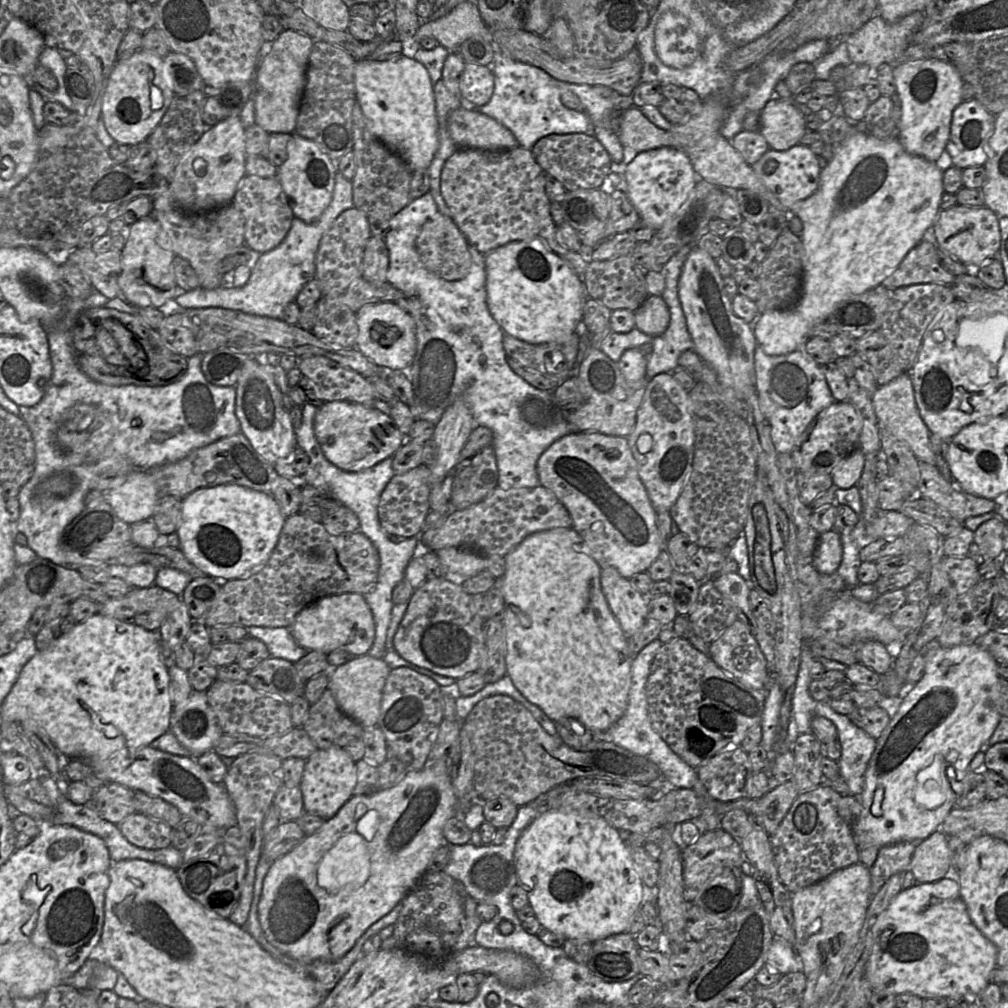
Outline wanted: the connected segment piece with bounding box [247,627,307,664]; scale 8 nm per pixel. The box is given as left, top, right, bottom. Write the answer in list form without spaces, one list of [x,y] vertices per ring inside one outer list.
[[[249,627],[247,631],[249,636],[266,645],[271,657],[285,659],[294,664],[307,653],[287,627]]]

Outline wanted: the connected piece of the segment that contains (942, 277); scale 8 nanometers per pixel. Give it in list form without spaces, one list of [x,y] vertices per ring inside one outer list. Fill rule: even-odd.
[[[922,240],[906,254],[882,285],[887,290],[922,283],[950,285],[954,277],[940,264],[936,245]]]

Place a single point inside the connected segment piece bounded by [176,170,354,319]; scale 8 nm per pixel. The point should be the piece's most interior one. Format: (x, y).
(277, 277)

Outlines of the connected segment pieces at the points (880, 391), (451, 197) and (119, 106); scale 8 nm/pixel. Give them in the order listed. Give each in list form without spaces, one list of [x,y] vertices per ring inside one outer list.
[[[909,372],[901,374],[888,384],[878,386],[872,395],[872,402],[880,428],[886,429],[903,441],[920,462],[935,465],[936,456],[930,444],[931,432],[919,414]]]
[[[516,147],[508,150],[501,150],[501,151],[486,151],[486,150],[479,150],[479,149],[471,149],[471,148],[458,148],[452,156],[450,156],[441,173],[441,192],[446,202],[447,207],[451,211],[451,218],[456,223],[460,231],[466,237],[469,245],[474,246],[480,253],[483,255],[488,254],[492,250],[504,246],[510,242],[514,241],[527,241],[533,238],[539,238],[543,240],[546,246],[554,253],[556,253],[560,258],[565,260],[573,269],[574,271],[582,277],[587,269],[587,266],[590,262],[589,257],[582,252],[575,252],[567,249],[564,245],[562,245],[557,237],[557,226],[553,222],[553,219],[550,214],[550,200],[545,191],[545,179],[546,174],[543,169],[539,166],[536,162],[531,149],[524,149],[521,147]]]
[[[144,50],[117,61],[102,102],[101,118],[108,133],[121,144],[135,145],[147,140],[160,123],[175,95],[162,77],[163,58]]]

